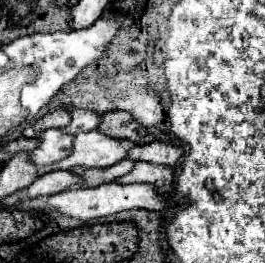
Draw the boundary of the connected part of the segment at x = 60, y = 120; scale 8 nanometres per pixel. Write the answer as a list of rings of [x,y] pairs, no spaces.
[[[56,110],[56,112],[46,114],[40,122],[36,122],[34,128],[36,128],[38,132],[42,132],[42,130],[46,130],[46,128],[64,128],[68,122],[70,122],[70,112],[66,112],[66,110]]]

